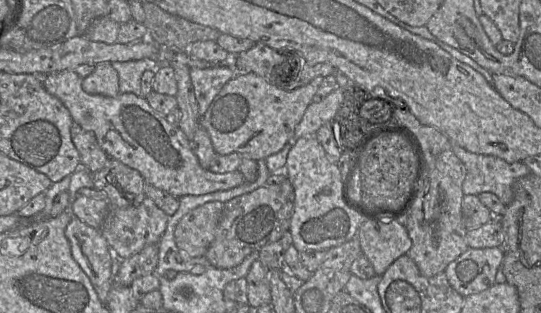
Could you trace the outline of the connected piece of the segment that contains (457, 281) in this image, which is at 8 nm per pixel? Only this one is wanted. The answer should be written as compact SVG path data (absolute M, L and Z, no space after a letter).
M502 247L468 248L445 269L451 287L463 297L485 291L494 285L504 258Z

